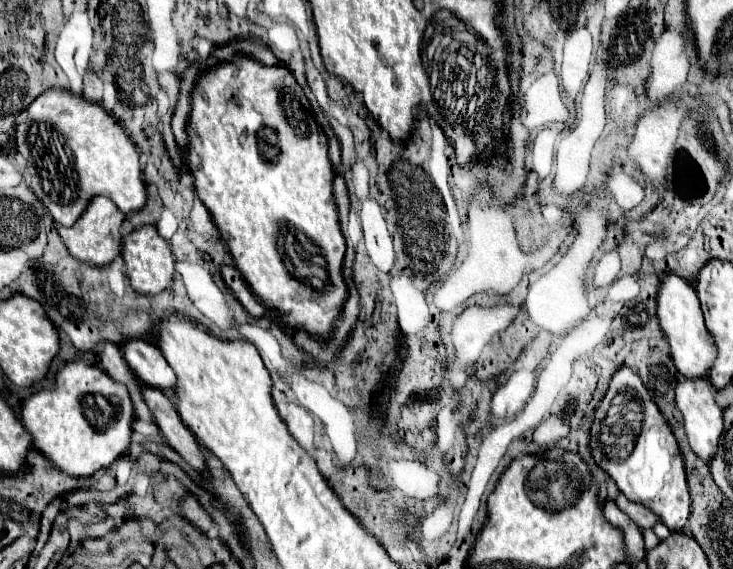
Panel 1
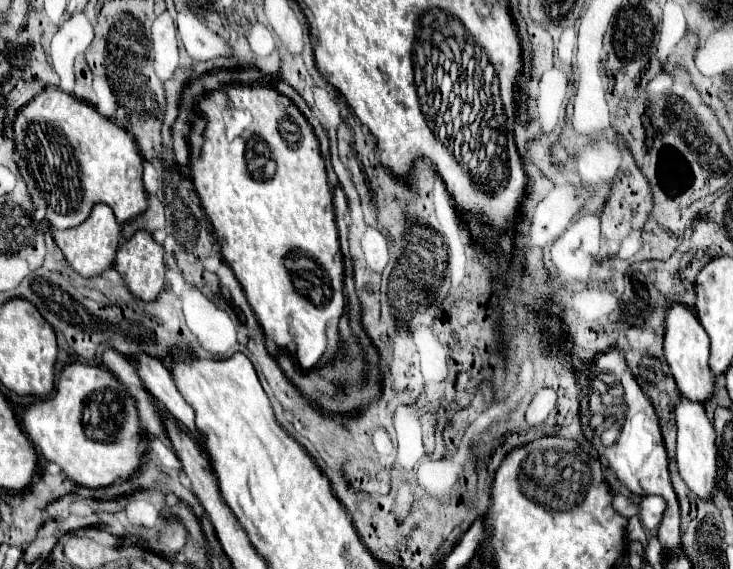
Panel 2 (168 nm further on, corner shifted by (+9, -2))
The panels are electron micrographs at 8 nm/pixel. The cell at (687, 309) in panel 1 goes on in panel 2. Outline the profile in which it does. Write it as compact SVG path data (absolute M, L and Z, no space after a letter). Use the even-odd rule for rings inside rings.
M670 306L666 314L666 336L664 336L664 356L672 370L672 376L678 384L678 390L684 398L692 402L706 402L714 394L714 374L708 366L710 356L710 340L704 332L698 318L686 306Z

